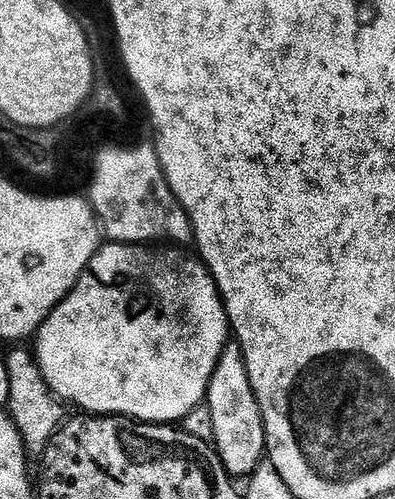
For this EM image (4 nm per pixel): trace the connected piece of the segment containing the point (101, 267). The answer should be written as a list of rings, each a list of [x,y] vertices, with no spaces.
[[[105,242],[93,255],[88,263],[88,270],[80,276],[72,292],[44,318],[44,323],[34,336],[34,358],[46,385],[52,394],[65,404],[73,403],[81,407],[81,412],[97,415],[118,415],[126,419],[135,419],[142,423],[162,423],[165,425],[179,424],[190,413],[190,409],[201,406],[208,394],[208,382],[220,360],[220,354],[230,339],[228,314],[224,308],[224,301],[220,298],[220,290],[216,287],[214,277],[199,258],[191,259],[183,255],[183,250],[168,249],[165,255],[152,255],[144,259],[145,248],[134,243]]]

